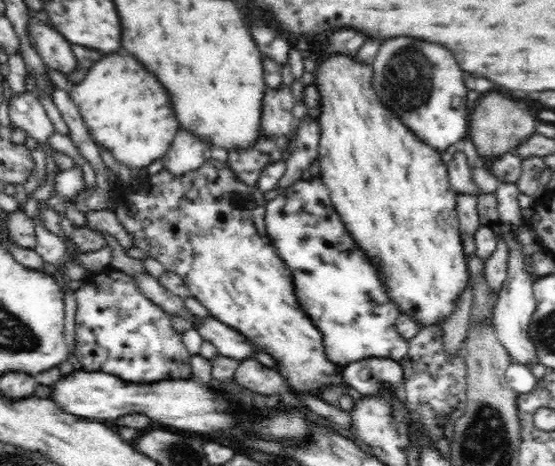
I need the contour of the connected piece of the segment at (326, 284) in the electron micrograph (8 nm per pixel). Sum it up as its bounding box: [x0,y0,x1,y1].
[265,176,408,366]

